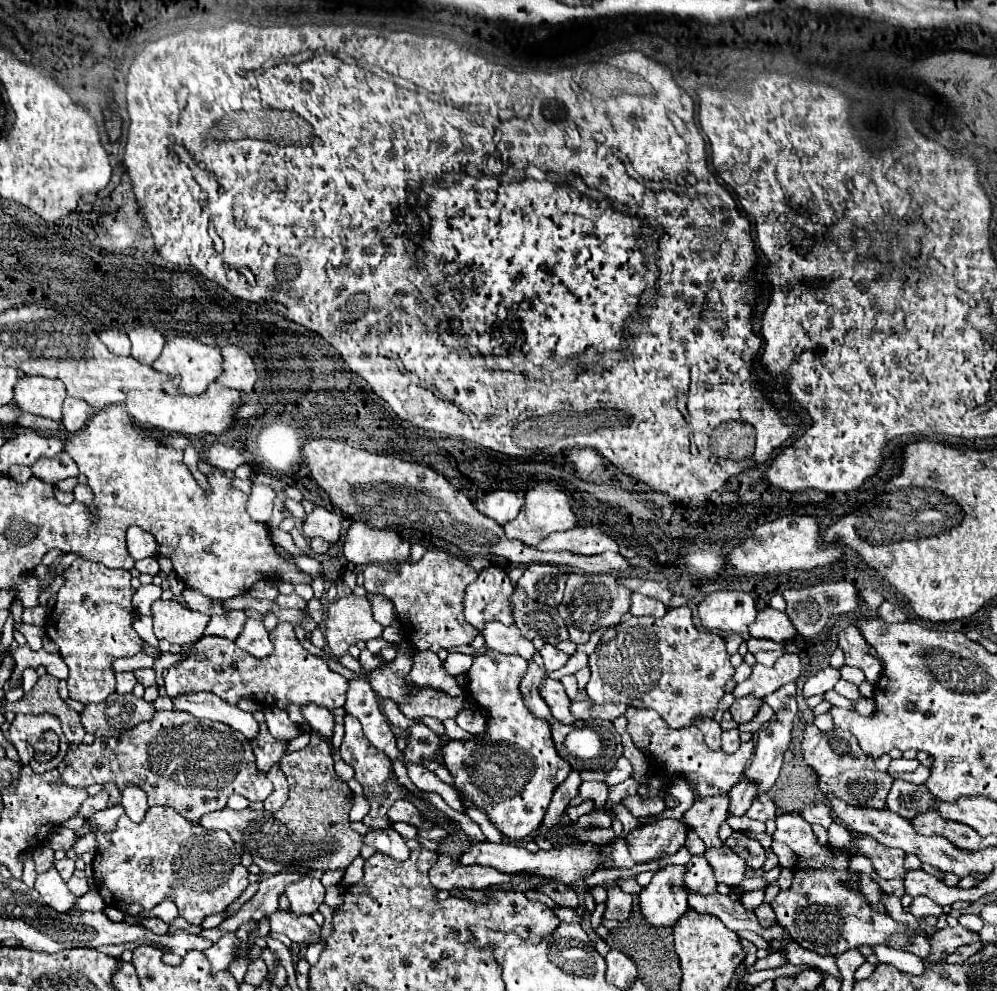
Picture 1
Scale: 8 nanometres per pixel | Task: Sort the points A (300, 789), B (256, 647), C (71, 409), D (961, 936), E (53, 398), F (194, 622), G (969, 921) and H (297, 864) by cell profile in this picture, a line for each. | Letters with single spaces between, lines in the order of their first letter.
A H
B
C
D
E
F
G

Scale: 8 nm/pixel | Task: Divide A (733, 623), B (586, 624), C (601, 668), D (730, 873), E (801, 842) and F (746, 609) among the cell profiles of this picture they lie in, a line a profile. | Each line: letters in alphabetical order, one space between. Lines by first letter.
A F
B
C
D
E

